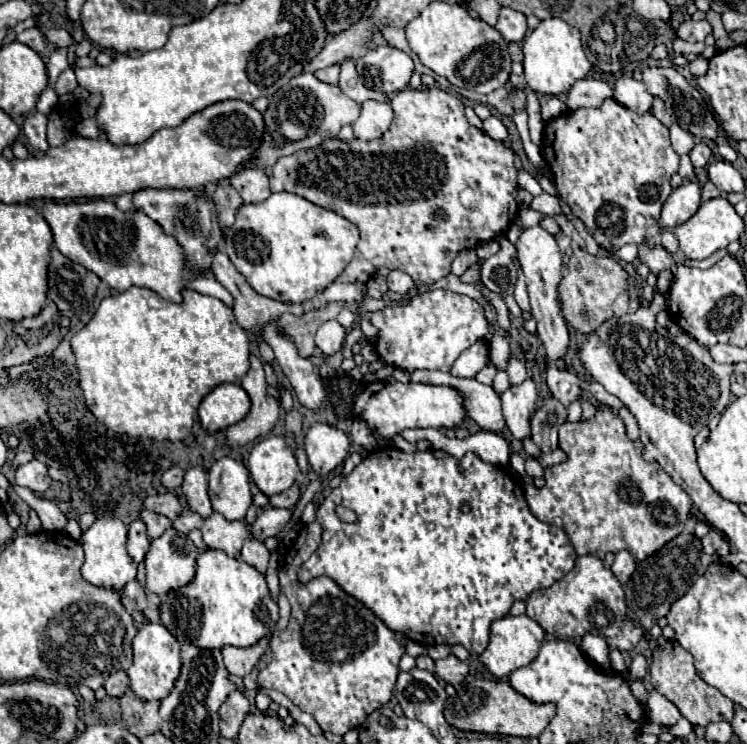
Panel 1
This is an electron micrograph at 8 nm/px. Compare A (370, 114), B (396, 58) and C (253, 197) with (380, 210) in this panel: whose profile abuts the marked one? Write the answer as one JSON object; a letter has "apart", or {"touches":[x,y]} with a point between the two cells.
{"A":{"touches":[385,131]},"B":{"touches":[399,91]},"C":{"touches":[268,181]}}

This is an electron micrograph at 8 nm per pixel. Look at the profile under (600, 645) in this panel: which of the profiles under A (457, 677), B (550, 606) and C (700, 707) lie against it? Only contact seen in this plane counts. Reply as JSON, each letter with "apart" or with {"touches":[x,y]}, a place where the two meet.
{"A":"apart","B":{"touches":[597,634]},"C":"apart"}

